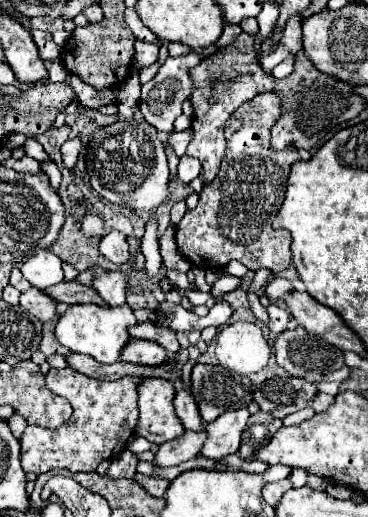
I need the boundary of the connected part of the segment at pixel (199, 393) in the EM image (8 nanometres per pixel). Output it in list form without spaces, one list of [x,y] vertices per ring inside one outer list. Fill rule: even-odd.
[[[196,364],[192,368],[192,396],[204,422],[212,422],[226,410],[246,408],[252,402],[252,382],[246,376],[238,376],[236,386],[236,372],[222,366]],[[236,388],[244,394],[244,402],[238,402]]]

